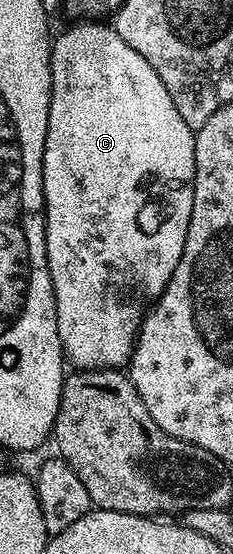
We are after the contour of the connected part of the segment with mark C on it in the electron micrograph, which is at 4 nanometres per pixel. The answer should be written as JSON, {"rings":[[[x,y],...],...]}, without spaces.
{"rings":[[[78,21],[71,31],[66,31],[62,36],[53,40],[50,49],[50,68],[52,69],[52,89],[50,90],[50,108],[48,109],[48,133],[44,141],[44,157],[42,158],[42,202],[46,212],[46,260],[48,261],[48,269],[52,277],[52,285],[54,286],[54,300],[56,301],[56,321],[58,322],[58,332],[60,333],[60,341],[62,342],[62,353],[67,360],[70,359],[75,364],[75,368],[83,371],[105,371],[107,369],[122,369],[130,362],[130,356],[134,353],[134,345],[138,337],[138,332],[142,326],[142,320],[147,314],[148,305],[153,304],[164,293],[164,289],[168,285],[168,281],[172,277],[172,273],[176,273],[176,265],[180,265],[180,257],[184,253],[184,241],[188,237],[188,221],[192,217],[192,197],[194,196],[194,178],[196,177],[196,153],[194,152],[194,136],[196,132],[184,125],[184,117],[180,117],[176,105],[172,105],[172,97],[168,97],[168,89],[164,89],[164,81],[160,81],[160,77],[156,77],[156,69],[152,69],[152,65],[148,65],[148,61],[144,57],[140,57],[140,53],[136,53],[136,49],[132,49],[132,45],[128,45],[128,41],[124,41],[113,26],[106,27],[102,21]]]}

